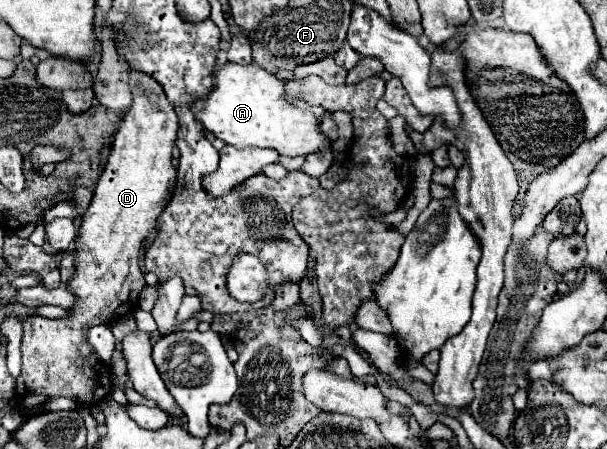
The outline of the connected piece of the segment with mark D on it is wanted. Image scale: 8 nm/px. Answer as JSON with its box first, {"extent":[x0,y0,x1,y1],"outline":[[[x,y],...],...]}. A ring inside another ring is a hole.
{"extent":[16,71,178,405],"outline":[[[130,71],[130,89],[134,95],[132,107],[126,111],[124,121],[120,123],[118,133],[114,135],[112,151],[108,163],[100,175],[100,181],[94,187],[94,197],[90,207],[82,217],[82,225],[76,237],[74,247],[74,275],[70,277],[66,289],[74,289],[74,297],[78,297],[78,305],[68,311],[66,319],[46,319],[40,315],[30,315],[24,321],[24,337],[22,337],[22,371],[16,379],[18,397],[40,395],[44,399],[66,397],[76,403],[98,405],[104,397],[112,393],[112,373],[110,367],[104,365],[88,343],[88,325],[96,323],[112,323],[124,315],[130,315],[138,309],[138,295],[142,289],[122,289],[126,277],[130,275],[132,259],[138,259],[144,239],[154,229],[158,215],[164,205],[170,201],[174,185],[176,185],[176,169],[172,167],[172,149],[176,141],[178,117],[174,107],[166,99],[166,93],[160,83],[152,77]]]}

